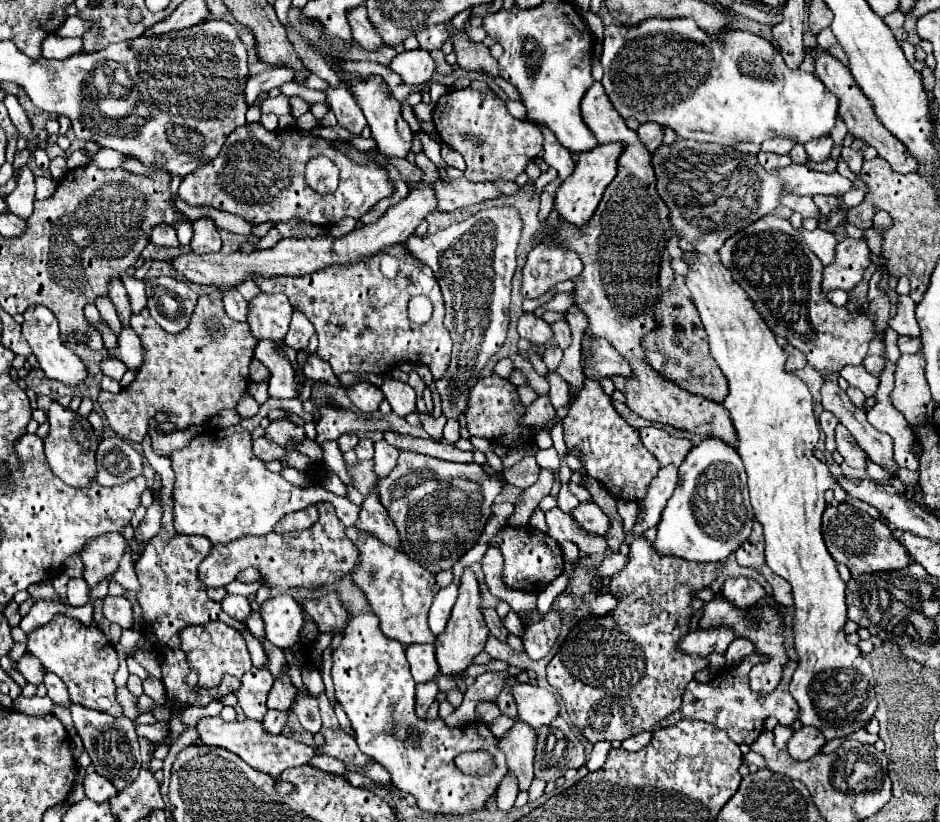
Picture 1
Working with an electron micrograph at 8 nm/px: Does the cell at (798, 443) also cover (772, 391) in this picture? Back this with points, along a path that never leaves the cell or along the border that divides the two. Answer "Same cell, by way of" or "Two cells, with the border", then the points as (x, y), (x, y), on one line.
Same cell, by way of (793, 415)

